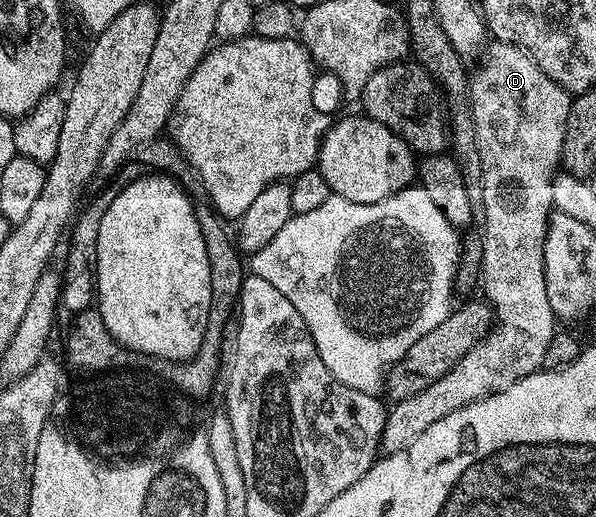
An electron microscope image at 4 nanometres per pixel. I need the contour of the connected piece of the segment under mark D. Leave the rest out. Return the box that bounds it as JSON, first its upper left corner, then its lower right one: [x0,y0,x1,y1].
[381,43,572,454]

